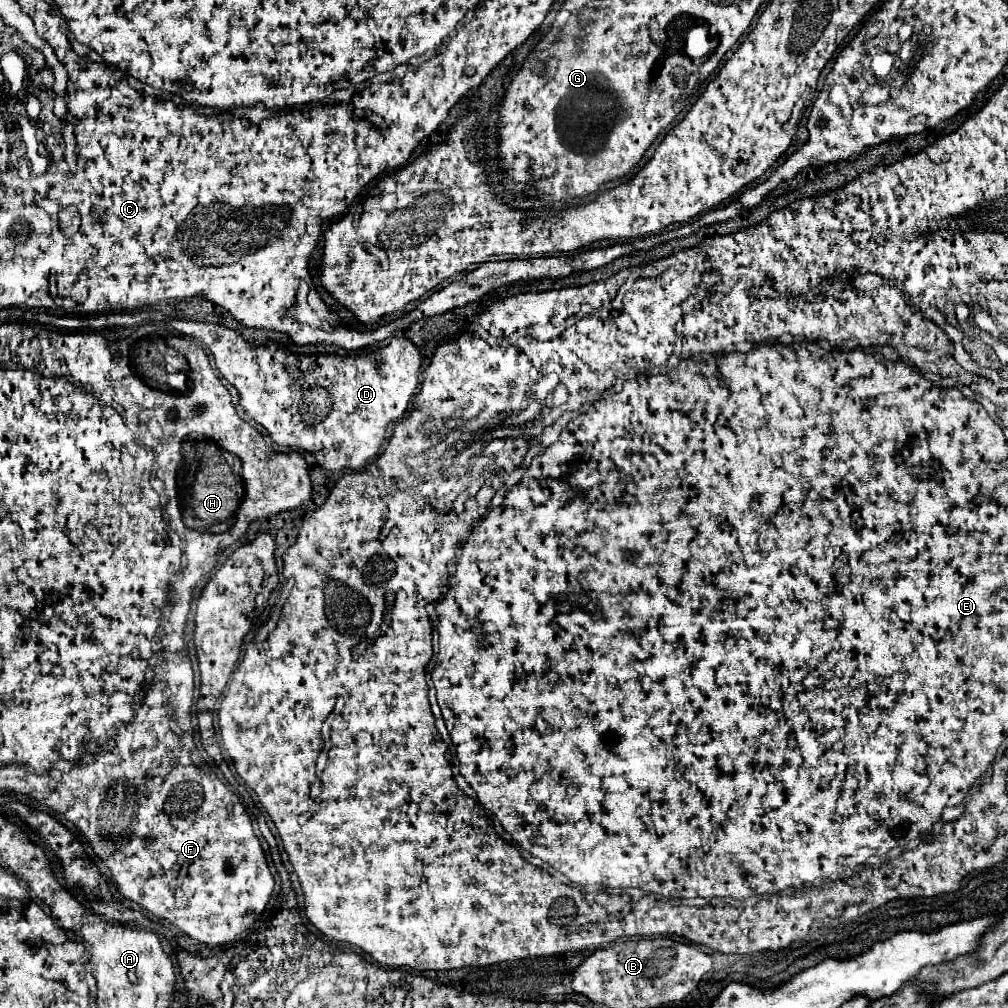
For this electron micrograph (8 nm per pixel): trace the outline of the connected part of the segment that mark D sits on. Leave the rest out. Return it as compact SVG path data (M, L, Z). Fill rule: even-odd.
M179 321L175 323L181 335L201 341L211 351L217 371L239 391L239 403L253 421L265 427L277 445L299 447L315 455L315 461L325 471L363 469L379 451L387 425L403 417L409 399L417 389L421 367L419 349L405 337L393 337L391 343L375 353L365 355L293 355L277 343L269 347L251 347L233 329L207 322Z

